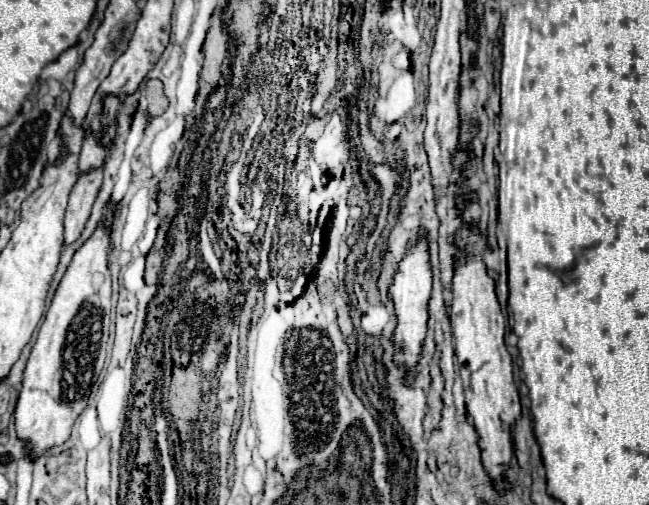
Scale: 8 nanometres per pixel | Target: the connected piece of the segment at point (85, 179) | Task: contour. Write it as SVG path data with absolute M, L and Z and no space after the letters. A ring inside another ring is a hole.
M102 166L90 168L90 170L82 172L82 178L78 178L78 182L70 194L70 202L68 202L66 218L64 218L64 242L66 244L74 242L80 236L80 232L90 216L92 204L98 196L100 184L102 184Z

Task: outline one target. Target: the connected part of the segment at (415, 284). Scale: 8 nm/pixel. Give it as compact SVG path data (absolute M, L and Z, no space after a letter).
M420 242L410 248L408 256L400 262L400 272L394 278L394 284L390 286L390 296L396 306L396 316L398 316L398 326L394 330L394 342L402 348L400 354L396 354L396 362L404 364L406 370L410 370L416 360L420 358L420 348L422 340L426 334L426 304L430 298L432 290L432 272L430 272L430 262L428 262L428 252L426 244Z

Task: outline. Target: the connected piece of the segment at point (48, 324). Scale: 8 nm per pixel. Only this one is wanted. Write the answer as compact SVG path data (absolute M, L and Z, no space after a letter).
M104 216L92 236L74 252L32 346L14 418L18 438L32 442L30 454L34 458L44 450L66 442L74 420L86 406L90 386L102 370L112 308L110 252L112 238Z

